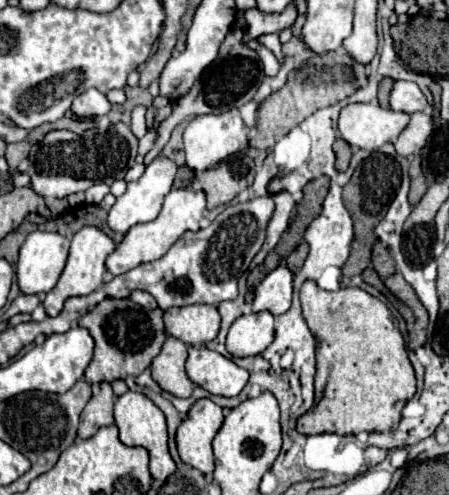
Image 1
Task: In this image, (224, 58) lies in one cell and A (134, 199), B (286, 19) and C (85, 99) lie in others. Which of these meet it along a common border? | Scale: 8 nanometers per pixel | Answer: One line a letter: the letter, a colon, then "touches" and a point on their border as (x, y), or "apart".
A: touches (154, 159)
B: touches (241, 38)
C: apart

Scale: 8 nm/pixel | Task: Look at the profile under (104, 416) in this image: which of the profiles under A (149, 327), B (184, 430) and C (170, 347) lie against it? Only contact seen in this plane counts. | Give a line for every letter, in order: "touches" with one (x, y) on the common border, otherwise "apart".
A: touches (101, 383)
B: apart
C: apart

